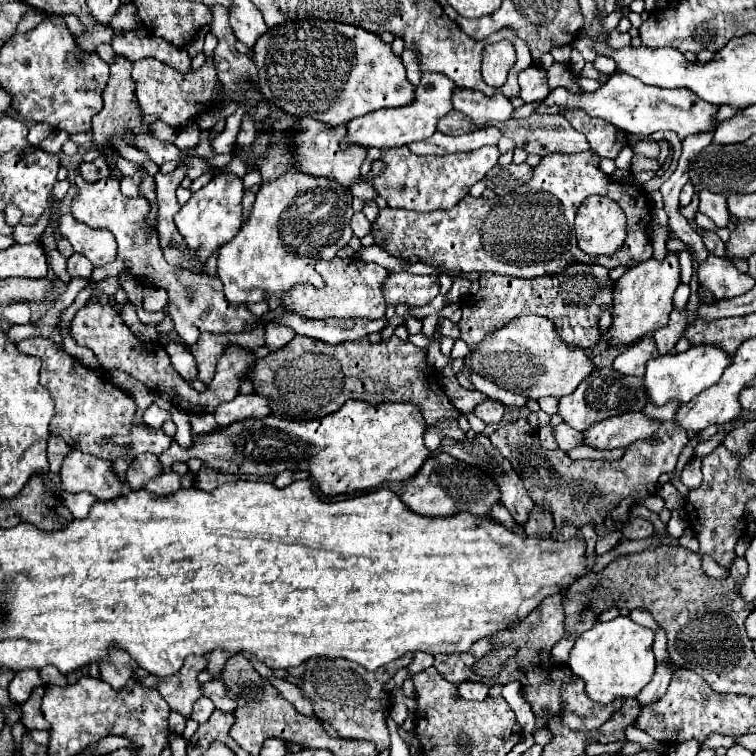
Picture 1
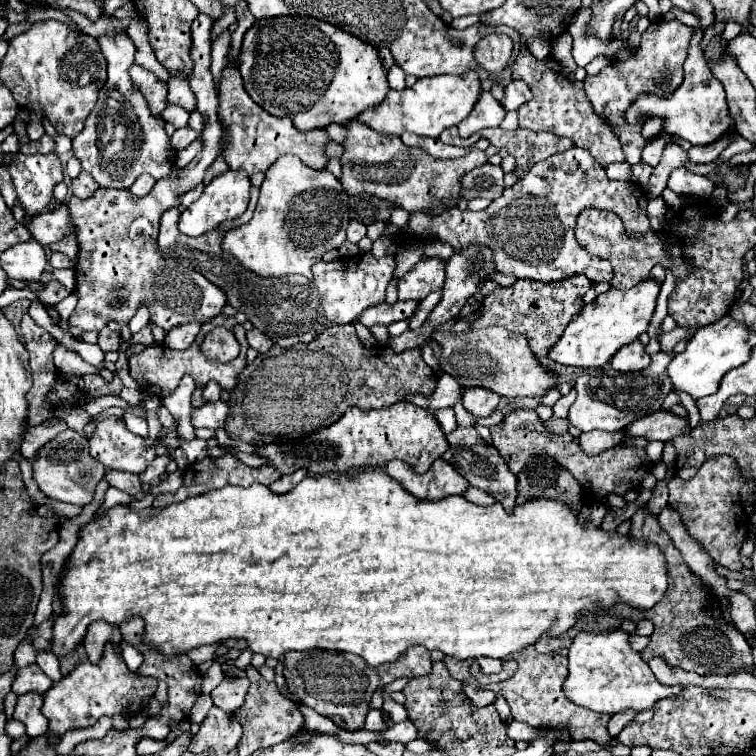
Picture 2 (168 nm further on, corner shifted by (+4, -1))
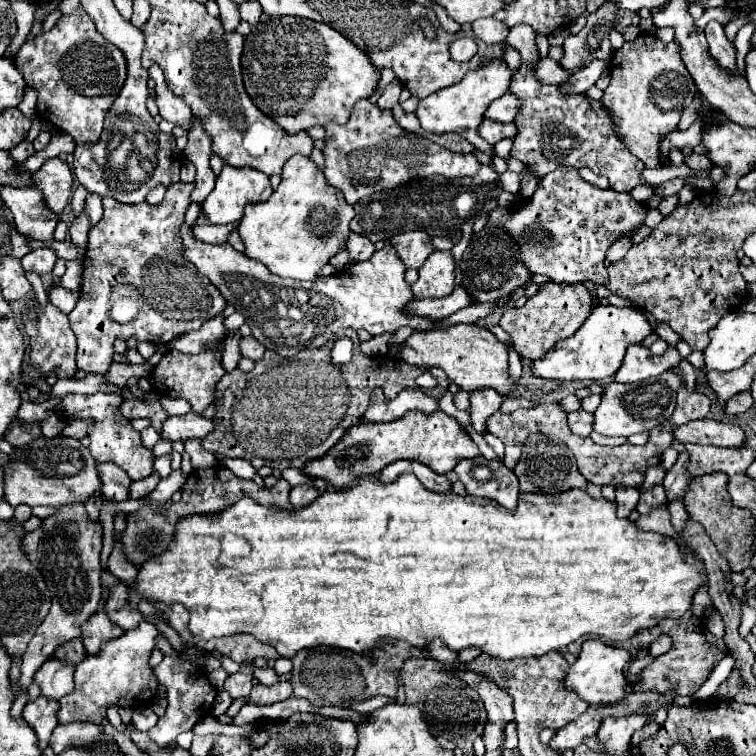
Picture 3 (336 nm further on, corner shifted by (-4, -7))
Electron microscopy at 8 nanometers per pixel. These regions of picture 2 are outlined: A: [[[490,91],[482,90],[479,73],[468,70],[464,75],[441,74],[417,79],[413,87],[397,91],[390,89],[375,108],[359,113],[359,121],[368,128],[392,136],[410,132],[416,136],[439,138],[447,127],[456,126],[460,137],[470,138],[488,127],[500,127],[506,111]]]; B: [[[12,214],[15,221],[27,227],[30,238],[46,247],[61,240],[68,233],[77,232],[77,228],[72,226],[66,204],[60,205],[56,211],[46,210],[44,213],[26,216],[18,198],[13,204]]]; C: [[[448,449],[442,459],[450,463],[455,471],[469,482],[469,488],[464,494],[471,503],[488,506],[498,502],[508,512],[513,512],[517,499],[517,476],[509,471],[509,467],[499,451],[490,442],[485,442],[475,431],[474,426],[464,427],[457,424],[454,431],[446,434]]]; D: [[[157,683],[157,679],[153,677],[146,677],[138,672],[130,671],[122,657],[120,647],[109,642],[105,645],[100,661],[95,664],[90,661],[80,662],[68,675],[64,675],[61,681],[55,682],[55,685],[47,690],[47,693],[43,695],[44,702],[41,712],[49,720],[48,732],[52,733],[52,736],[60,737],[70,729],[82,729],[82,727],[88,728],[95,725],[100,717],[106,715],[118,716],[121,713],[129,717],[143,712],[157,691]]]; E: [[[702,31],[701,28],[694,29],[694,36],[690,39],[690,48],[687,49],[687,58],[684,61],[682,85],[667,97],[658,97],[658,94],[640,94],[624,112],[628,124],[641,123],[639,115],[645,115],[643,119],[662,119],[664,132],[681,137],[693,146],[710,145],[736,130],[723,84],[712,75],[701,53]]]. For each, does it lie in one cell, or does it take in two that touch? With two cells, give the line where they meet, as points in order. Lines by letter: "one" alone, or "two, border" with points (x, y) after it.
A: two, border (482, 90), (468, 115), (456, 126)
B: one
C: two, border (469, 486), (476, 486), (484, 490), (496, 501)
D: one
E: one

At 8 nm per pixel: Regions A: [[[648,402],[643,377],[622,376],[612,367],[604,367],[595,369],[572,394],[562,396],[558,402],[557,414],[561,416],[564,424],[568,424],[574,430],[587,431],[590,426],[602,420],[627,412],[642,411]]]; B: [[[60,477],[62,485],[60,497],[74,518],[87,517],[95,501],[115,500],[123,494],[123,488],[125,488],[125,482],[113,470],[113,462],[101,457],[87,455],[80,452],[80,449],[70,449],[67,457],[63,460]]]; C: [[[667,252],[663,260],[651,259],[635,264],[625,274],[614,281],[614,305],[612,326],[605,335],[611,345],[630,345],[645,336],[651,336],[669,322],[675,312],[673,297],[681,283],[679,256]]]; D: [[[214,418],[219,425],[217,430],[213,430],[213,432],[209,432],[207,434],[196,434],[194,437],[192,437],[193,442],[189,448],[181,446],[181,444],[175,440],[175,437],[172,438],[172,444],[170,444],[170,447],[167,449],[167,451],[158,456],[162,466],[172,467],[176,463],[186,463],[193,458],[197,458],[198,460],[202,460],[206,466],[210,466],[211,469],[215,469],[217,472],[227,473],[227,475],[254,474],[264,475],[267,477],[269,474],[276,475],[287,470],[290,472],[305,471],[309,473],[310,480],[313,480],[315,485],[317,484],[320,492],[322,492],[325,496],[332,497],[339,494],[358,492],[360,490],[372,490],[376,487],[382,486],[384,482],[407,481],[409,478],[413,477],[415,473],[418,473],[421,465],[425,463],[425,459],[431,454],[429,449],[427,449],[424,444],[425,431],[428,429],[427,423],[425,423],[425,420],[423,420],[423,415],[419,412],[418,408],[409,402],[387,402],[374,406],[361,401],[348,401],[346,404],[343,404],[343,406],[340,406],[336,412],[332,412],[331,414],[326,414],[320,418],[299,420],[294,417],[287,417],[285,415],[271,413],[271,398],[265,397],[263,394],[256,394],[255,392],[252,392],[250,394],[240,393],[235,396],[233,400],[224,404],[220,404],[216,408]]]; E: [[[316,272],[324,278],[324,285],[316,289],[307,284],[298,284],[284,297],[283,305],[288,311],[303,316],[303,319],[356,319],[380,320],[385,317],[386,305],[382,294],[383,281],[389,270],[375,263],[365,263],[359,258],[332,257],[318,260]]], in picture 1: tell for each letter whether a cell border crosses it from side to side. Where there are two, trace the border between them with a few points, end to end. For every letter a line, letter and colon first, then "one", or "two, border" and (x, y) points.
A: one
B: two, border (61, 490), (73, 493), (86, 491), (96, 500)
C: one
D: two, border (270, 413), (263, 417), (236, 419), (225, 426), (219, 427)
E: one

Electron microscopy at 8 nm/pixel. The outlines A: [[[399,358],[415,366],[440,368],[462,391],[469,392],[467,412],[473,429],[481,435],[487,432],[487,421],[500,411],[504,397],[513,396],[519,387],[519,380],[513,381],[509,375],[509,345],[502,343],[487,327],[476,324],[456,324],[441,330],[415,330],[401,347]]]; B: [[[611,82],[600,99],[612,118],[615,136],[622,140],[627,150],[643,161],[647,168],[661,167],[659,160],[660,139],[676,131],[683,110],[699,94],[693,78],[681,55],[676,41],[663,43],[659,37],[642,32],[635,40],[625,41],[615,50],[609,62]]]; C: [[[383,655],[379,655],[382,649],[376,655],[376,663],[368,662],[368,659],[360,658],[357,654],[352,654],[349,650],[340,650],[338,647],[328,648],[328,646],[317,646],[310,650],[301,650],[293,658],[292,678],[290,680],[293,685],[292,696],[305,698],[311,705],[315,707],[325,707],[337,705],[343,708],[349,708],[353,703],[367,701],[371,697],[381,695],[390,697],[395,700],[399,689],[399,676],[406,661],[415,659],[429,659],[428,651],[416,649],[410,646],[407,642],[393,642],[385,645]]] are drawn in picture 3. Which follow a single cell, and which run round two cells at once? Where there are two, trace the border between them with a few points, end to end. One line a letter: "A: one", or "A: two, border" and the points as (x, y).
A: two, border (469, 393), (473, 390), (489, 387), (504, 396)
B: one
C: one

